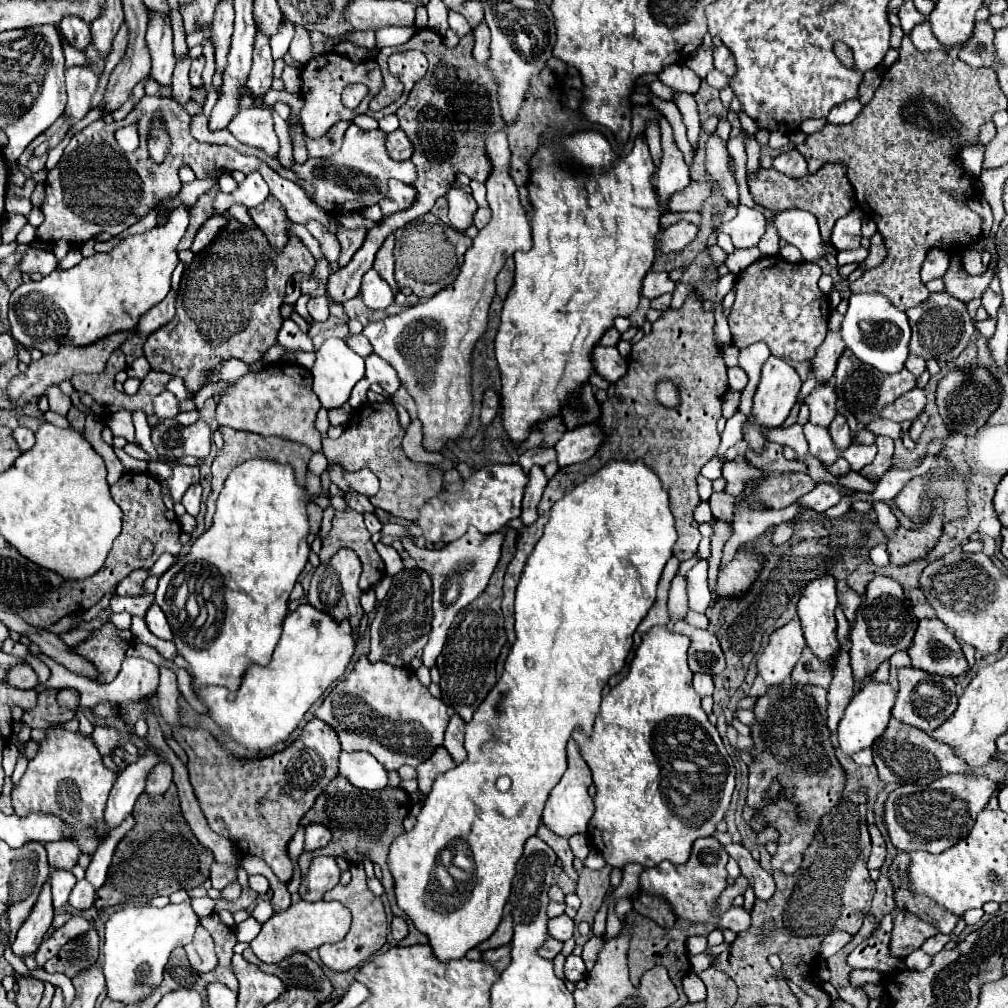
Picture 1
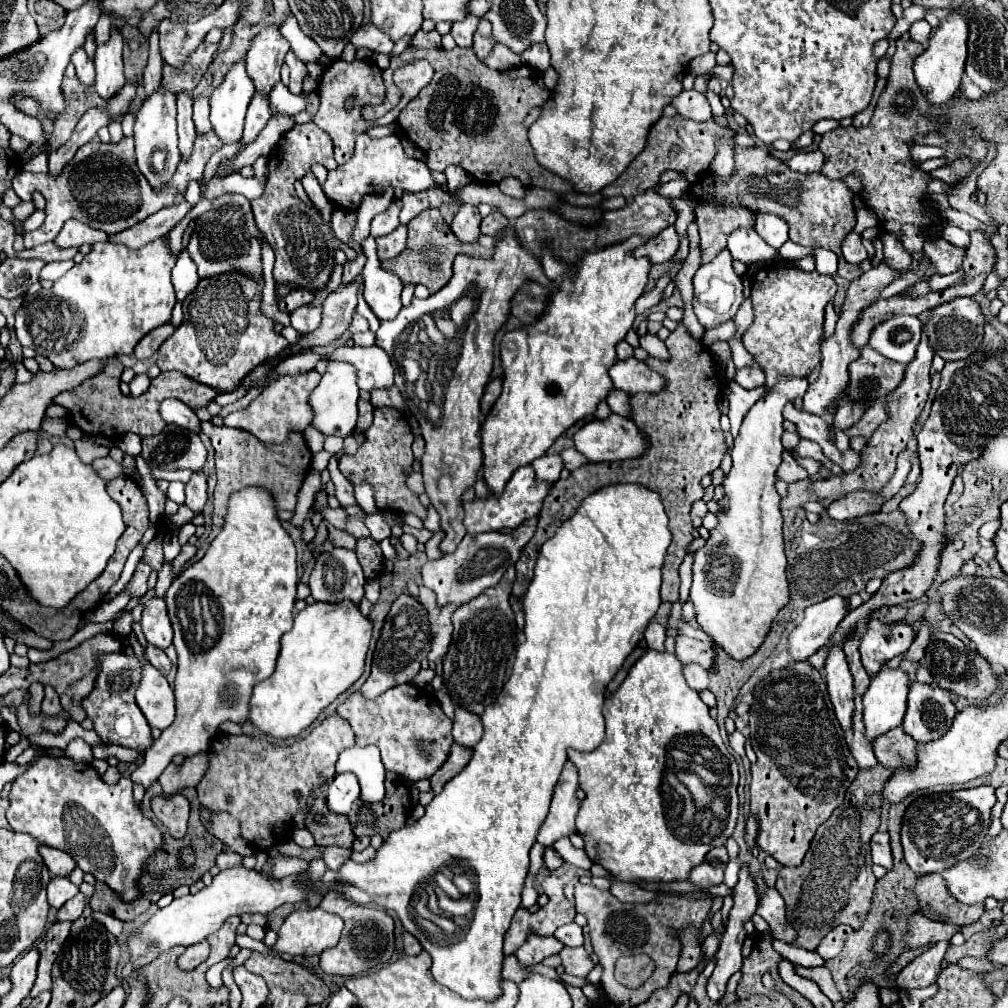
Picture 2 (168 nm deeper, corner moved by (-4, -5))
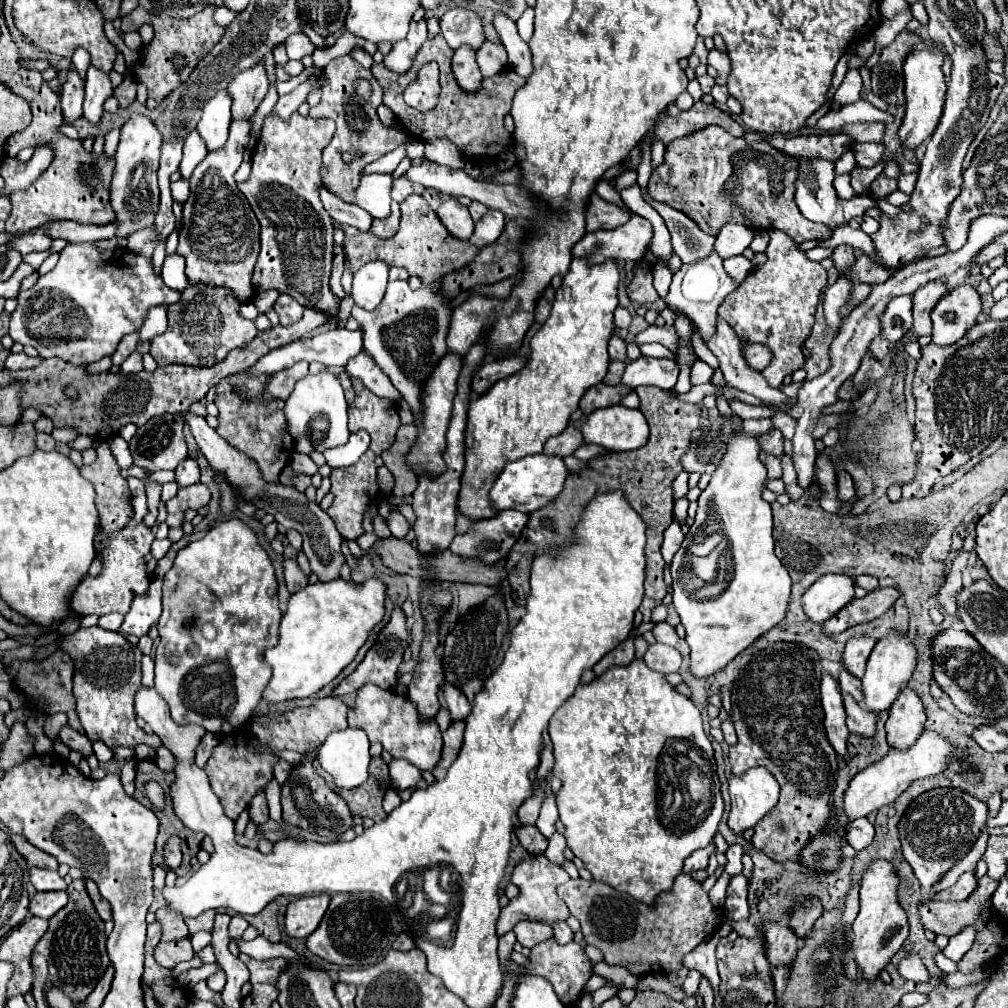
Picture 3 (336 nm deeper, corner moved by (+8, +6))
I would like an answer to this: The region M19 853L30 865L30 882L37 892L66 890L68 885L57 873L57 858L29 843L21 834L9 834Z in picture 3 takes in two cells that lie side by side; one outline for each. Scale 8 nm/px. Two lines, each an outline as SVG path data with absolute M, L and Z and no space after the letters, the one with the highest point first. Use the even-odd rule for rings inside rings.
M9 834L9 836L15 848L19 850L19 853L27 860L28 865L52 869L53 871L58 869L60 864L57 862L56 857L35 847L35 845L29 843L21 834Z
M30 866L30 882L37 892L66 890L68 885L57 870Z

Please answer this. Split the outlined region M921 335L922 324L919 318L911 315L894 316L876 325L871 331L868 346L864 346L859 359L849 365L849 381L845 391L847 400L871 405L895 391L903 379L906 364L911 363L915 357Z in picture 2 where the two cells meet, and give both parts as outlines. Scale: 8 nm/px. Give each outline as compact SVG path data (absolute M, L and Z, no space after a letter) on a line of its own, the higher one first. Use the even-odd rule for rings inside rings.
M899 315L876 325L868 345L895 363L909 364L915 357L922 335L918 317Z
M869 345L864 346L861 349L859 359L849 365L849 381L845 391L845 394L848 395L847 400L852 403L858 402L871 405L878 399L884 399L899 386L905 370L906 365L889 360Z

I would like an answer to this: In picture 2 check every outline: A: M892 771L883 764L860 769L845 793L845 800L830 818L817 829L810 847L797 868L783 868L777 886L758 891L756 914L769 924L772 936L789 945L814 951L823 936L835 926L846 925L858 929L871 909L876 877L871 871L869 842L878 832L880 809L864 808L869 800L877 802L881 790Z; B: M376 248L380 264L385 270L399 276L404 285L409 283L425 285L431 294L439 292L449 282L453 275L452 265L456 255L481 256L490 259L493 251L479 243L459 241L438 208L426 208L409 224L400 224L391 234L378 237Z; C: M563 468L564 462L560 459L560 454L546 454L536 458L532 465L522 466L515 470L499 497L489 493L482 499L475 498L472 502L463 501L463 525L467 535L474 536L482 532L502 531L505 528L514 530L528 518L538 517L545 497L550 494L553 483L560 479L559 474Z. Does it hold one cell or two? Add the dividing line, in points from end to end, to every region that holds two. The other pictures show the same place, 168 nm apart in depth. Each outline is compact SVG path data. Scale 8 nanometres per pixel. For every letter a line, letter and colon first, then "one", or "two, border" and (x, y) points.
A: two, border (774, 887), (784, 901), (787, 920), (795, 929), (796, 944)
B: two, border (407, 225), (405, 247), (394, 257), (380, 261)
C: two, border (532, 465), (535, 477), (539, 481), (544, 480), (552, 483)

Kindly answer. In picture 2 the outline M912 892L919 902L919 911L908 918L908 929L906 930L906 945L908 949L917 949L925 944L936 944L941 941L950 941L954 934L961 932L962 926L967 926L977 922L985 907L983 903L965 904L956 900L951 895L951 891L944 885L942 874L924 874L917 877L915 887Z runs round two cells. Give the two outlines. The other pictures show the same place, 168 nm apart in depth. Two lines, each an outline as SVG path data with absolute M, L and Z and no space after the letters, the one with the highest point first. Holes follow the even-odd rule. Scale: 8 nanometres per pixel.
M939 873L917 877L912 892L918 899L919 911L923 915L944 923L967 926L977 922L985 911L983 903L965 904L956 900Z
M921 911L908 918L906 930L906 945L908 949L917 949L925 944L936 944L941 941L950 941L954 934L961 932L962 927L957 924L944 923L933 920Z

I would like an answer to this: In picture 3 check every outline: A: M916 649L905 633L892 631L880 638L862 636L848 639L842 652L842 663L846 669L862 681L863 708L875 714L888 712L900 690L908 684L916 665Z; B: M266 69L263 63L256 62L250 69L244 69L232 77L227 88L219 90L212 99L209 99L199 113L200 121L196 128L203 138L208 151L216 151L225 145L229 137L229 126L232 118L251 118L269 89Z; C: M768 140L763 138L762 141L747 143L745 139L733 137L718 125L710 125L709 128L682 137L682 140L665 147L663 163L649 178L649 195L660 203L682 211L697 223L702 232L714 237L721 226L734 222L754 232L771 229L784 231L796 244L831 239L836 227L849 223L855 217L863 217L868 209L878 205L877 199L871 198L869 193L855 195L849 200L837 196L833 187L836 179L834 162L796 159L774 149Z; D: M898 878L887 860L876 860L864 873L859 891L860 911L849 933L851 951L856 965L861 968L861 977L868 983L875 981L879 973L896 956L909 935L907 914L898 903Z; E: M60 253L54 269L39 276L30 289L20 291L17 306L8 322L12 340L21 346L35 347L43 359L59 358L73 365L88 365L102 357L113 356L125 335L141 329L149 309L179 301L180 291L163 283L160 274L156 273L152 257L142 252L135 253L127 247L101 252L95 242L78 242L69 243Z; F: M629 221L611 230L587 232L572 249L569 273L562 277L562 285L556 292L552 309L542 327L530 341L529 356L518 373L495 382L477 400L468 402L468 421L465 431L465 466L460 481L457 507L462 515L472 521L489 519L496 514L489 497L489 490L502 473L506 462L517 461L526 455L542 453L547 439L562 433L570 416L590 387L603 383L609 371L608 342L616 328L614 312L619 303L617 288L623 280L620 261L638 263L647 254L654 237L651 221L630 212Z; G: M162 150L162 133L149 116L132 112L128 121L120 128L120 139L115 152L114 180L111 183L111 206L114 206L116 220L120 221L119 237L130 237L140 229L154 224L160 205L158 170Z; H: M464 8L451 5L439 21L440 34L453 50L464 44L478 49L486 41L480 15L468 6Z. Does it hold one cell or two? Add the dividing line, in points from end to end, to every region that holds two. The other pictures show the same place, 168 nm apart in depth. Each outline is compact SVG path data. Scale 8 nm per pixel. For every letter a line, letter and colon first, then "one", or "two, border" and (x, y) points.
A: two, border (878, 640), (874, 644), (865, 663), (865, 669), (861, 678)
B: two, border (227, 88), (231, 97), (232, 117)
C: two, border (798, 159), (799, 175), (794, 182), (797, 208), (806, 218), (822, 222), (832, 230)
D: one
E: one
F: two, border (573, 259), (575, 257), (585, 257), (592, 263), (606, 259), (613, 259), (618, 262)
G: one
H: one

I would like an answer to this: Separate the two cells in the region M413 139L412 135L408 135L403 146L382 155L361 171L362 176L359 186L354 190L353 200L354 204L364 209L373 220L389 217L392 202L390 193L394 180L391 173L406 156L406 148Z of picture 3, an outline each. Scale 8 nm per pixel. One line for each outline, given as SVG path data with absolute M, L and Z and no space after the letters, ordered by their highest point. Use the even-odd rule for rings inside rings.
M408 135L407 141L403 146L382 155L379 159L366 165L363 171L361 171L361 175L393 173L393 171L396 170L395 168L398 167L397 165L399 165L401 160L406 156L406 148L413 139L414 137L412 135Z
M369 174L361 176L359 186L354 190L354 204L364 209L373 220L387 219L392 202L391 174Z

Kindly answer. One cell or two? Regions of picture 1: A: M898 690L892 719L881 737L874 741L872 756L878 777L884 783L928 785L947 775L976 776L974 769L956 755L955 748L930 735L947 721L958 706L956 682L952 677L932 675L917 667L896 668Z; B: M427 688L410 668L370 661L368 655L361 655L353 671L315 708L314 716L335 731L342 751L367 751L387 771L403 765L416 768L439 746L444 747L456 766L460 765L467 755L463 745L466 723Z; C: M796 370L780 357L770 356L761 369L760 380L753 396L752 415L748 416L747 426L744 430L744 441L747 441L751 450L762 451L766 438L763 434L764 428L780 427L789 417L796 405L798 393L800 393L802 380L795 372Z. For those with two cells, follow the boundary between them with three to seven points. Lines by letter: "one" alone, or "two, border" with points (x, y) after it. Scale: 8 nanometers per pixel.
A: two, border (892, 717), (894, 716), (898, 720), (916, 726), (929, 734)
B: two, border (453, 713), (445, 727), (442, 745)
C: one

